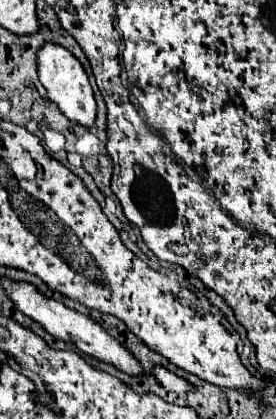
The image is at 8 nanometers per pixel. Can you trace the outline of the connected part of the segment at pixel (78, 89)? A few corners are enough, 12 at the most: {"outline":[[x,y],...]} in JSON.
{"outline":[[63,46],[37,52],[39,80],[59,110],[93,126],[97,102],[81,62]]}

